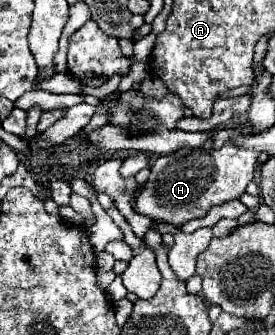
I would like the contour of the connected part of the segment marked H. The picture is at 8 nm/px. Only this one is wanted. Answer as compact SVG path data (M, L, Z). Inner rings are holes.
M205 142L201 148L181 148L179 152L159 156L151 166L145 190L137 198L137 210L151 220L183 226L193 218L205 216L213 206L239 198L253 180L257 158L259 152L239 148L233 142L225 142L221 148Z

